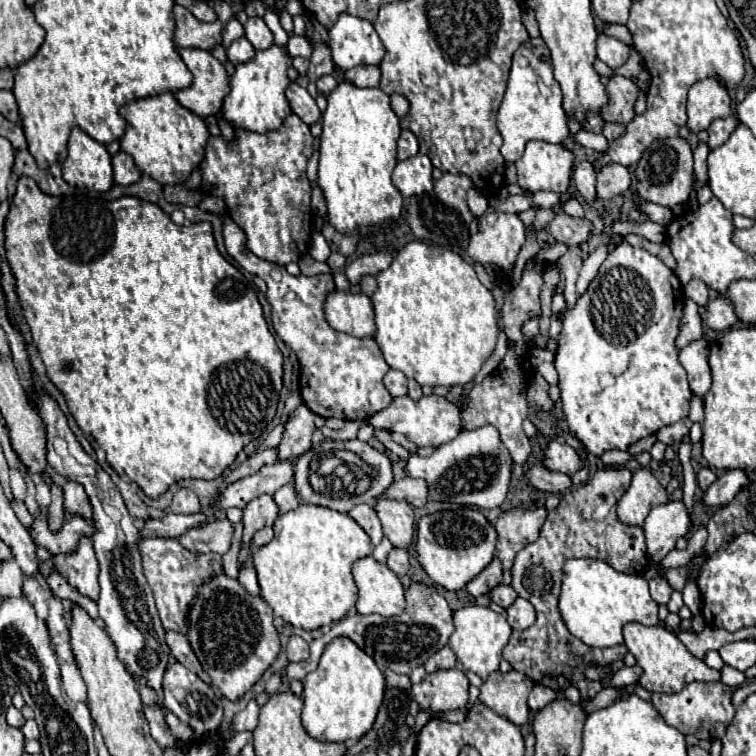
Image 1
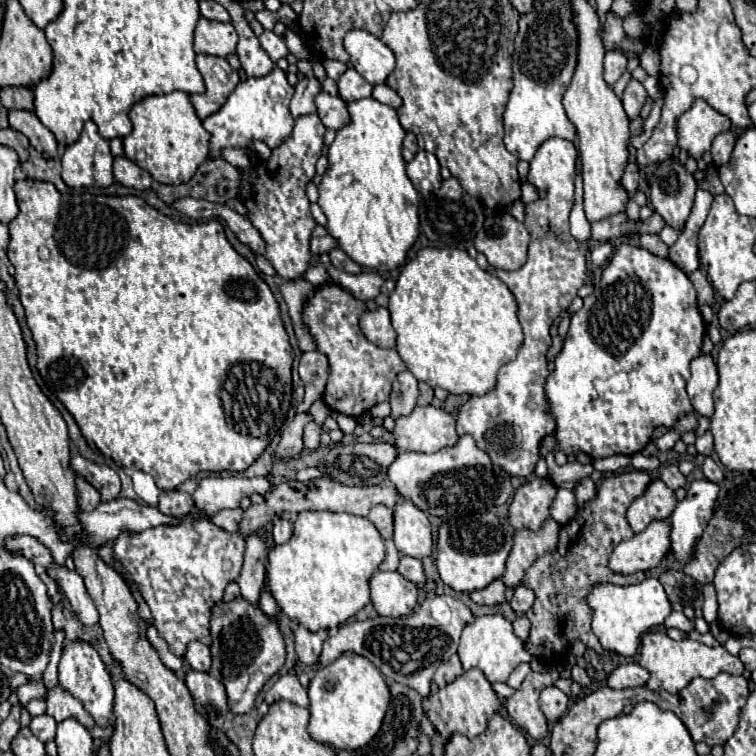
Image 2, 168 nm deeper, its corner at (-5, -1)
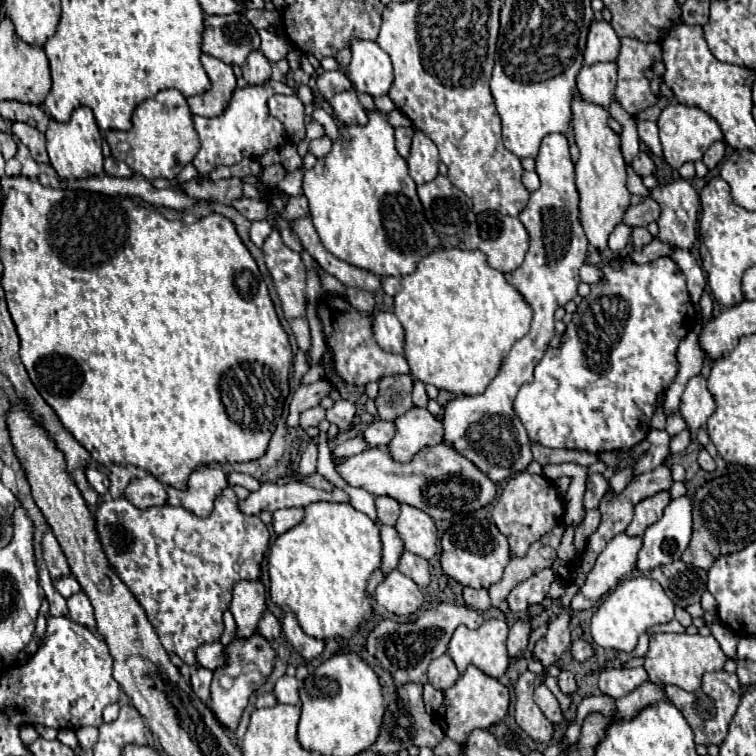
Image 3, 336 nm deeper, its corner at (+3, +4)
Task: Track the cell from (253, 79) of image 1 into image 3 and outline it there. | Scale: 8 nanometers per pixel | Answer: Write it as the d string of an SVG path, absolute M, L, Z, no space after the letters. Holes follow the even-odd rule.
M268 79L262 85L246 85L236 87L232 91L232 97L228 101L228 107L218 117L194 117L194 127L200 135L200 151L194 157L194 165L200 171L200 177L206 177L214 167L220 165L234 165L240 163L244 157L256 157L264 153L266 149L280 145L286 145L286 131L284 125L270 115L268 111L268 99L274 94L290 95L295 93L295 88L286 87L285 82Z

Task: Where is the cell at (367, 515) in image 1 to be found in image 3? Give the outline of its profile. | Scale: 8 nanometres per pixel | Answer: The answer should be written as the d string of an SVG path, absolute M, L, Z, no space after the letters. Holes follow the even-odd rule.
M376 497L376 515L380 525L394 525L400 513L400 503L392 497Z

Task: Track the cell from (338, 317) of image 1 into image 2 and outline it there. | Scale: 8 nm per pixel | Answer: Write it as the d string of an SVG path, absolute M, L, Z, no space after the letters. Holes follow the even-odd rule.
M388 308L368 310L360 318L360 328L364 336L382 348L394 348L396 346L396 330L390 324Z

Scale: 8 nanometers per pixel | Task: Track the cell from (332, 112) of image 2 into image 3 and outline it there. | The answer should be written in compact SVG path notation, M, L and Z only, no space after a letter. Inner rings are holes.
M350 89L346 93L338 93L326 101L332 107L338 121L342 121L346 125L354 125L354 123L364 125L366 123L366 109L360 105L354 89Z

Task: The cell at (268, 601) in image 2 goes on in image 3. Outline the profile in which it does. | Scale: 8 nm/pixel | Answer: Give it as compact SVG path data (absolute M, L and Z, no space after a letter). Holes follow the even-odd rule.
M268 609L264 611L264 615L262 615L260 623L258 623L258 631L260 631L268 641L272 641L274 637L280 635L280 623L278 623L278 619L274 617L272 611L268 611Z

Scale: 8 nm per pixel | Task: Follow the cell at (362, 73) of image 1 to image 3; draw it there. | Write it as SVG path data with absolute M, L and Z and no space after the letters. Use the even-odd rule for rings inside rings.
M326 71L324 75L318 77L316 85L318 85L318 89L320 89L324 99L330 99L336 93L344 93L344 91L352 89L350 79L342 71Z

